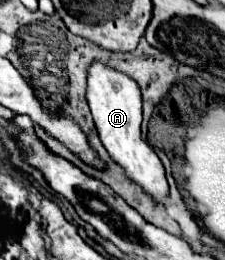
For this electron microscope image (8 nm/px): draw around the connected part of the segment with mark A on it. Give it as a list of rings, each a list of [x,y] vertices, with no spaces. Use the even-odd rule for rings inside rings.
[[[101,63],[89,67],[87,77],[87,101],[99,131],[101,143],[109,151],[111,159],[121,165],[125,175],[139,185],[155,203],[163,205],[169,197],[169,183],[165,177],[165,167],[153,147],[141,137],[141,91],[133,79],[123,73],[117,73]]]

